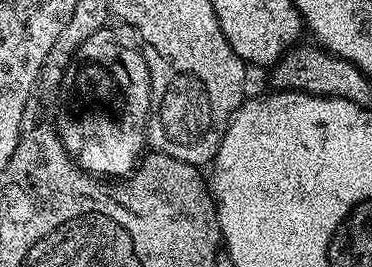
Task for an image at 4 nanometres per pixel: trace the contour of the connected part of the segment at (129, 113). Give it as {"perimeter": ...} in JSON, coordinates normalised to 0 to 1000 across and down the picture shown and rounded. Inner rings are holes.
{"perimeter":[[[301,109],[258,116],[207,187],[202,228],[185,240],[175,270],[169,300],[175,404],[156,431],[151,419],[148,472],[185,584],[242,655],[344,663],[368,637],[382,607],[392,577],[395,464],[406,446],[411,378],[403,262],[401,225],[390,217],[387,202],[376,187],[366,191],[363,180],[344,176]]]}

